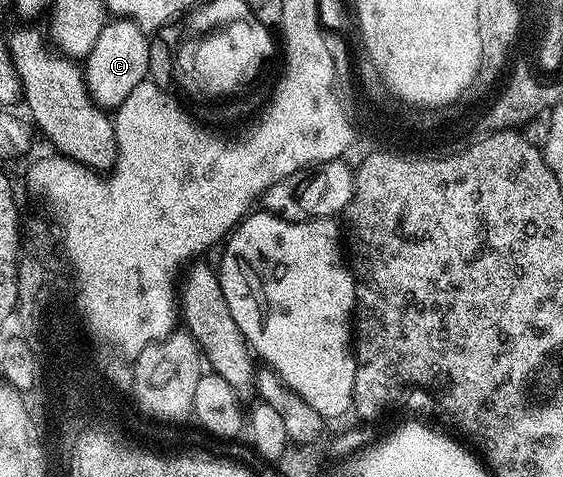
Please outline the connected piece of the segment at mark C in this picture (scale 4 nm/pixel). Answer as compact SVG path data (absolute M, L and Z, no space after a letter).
M111 19L104 24L101 35L97 35L97 43L93 43L93 51L89 51L85 59L87 89L100 109L118 109L121 103L125 103L125 99L129 99L129 91L133 91L133 87L148 80L147 68L151 65L151 45L147 41L150 41L148 34L133 21Z

